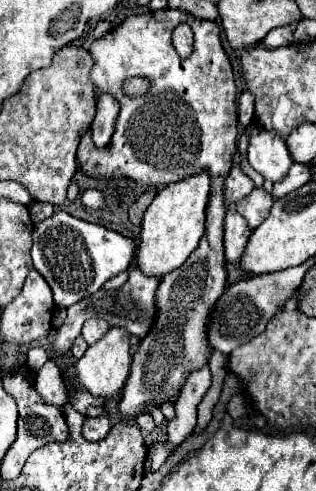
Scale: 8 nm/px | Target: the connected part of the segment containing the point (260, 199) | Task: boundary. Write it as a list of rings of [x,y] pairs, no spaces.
[[[256,188],[256,192],[252,192],[250,196],[246,196],[236,204],[236,210],[244,216],[248,228],[254,230],[258,228],[260,222],[268,218],[272,204],[274,204],[274,198],[264,188]]]

